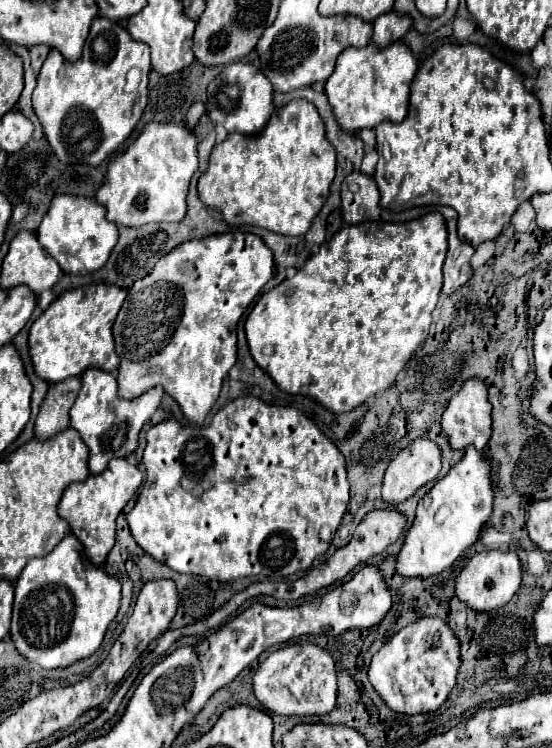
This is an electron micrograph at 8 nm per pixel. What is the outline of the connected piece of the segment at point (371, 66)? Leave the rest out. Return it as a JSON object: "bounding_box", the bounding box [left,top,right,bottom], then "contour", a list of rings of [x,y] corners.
{"bounding_box":[325,42,419,134],"contour":[[[393,42],[387,48],[377,50],[377,46],[367,44],[365,48],[347,48],[339,54],[337,64],[333,74],[329,76],[327,84],[325,84],[325,94],[329,98],[331,110],[339,122],[339,128],[343,132],[353,132],[357,134],[363,128],[375,128],[377,124],[381,124],[383,120],[391,120],[391,122],[403,122],[407,108],[409,108],[409,92],[411,92],[411,82],[413,76],[417,72],[419,62],[417,58],[411,54],[409,46],[403,42]]]}

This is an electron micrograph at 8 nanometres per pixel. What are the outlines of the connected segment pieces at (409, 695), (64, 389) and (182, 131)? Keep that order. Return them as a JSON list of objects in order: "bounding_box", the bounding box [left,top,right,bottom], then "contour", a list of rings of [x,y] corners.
[{"bounding_box":[369,618,459,714],"contour":[[[437,618],[417,620],[399,630],[373,656],[369,680],[385,706],[399,714],[435,712],[455,686],[459,672],[459,640],[451,628]]]},{"bounding_box":[35,378,81,440],"contour":[[[67,378],[65,382],[51,384],[35,420],[37,440],[49,440],[51,436],[69,428],[69,410],[81,388],[81,378]]]},{"bounding_box":[97,122,197,226],"contour":[[[149,122],[139,138],[109,164],[107,178],[97,190],[97,202],[107,210],[109,222],[121,226],[143,226],[149,222],[179,222],[185,218],[185,198],[193,172],[197,170],[197,138],[183,124]]]}]

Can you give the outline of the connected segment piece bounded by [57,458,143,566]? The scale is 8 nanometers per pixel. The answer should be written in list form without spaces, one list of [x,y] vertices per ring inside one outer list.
[[[113,458],[105,472],[101,474],[91,474],[83,482],[69,484],[63,492],[63,498],[57,506],[57,512],[67,524],[71,526],[71,532],[81,540],[85,548],[85,556],[89,558],[91,564],[101,566],[111,552],[115,544],[115,520],[123,506],[133,498],[137,488],[141,486],[141,472],[137,466],[129,464],[125,458]]]

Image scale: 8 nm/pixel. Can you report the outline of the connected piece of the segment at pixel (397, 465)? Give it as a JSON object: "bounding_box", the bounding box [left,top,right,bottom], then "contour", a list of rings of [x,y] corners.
{"bounding_box":[383,438,441,504],"contour":[[[421,438],[401,450],[387,466],[383,480],[383,500],[399,504],[411,498],[421,486],[433,482],[441,470],[441,450],[435,442]]]}

